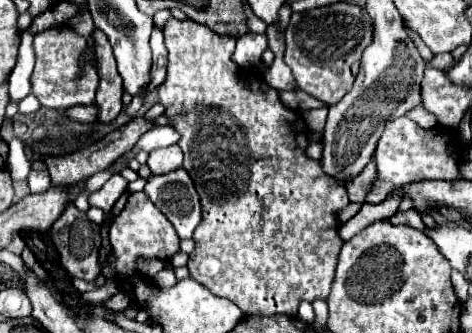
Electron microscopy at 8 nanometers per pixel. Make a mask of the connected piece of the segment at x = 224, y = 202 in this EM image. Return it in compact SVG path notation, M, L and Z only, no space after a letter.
M171 17L165 23L163 33L165 33L167 49L169 49L169 65L167 65L165 81L157 87L157 95L159 95L159 103L165 107L165 117L169 119L169 125L181 135L179 147L185 153L183 167L191 175L195 189L201 197L201 205L203 205L203 223L195 229L195 235L193 235L193 241L195 241L197 247L191 253L189 263L187 263L191 277L195 277L197 283L201 283L203 287L207 287L215 295L221 295L221 297L233 301L243 311L243 315L289 315L289 317L295 317L301 301L309 301L309 303L313 303L315 299L327 301L329 291L331 291L331 283L333 283L333 277L335 277L337 255L339 255L339 251L345 243L339 237L339 225L341 223L339 223L339 217L337 217L339 209L349 205L345 185L341 181L337 181L335 177L327 175L323 171L321 161L307 157L307 153L305 153L305 149L309 145L307 125L305 125L305 121L301 121L301 115L281 103L279 93L263 81L259 71L255 71L255 77L253 77L253 73L249 69L239 67L231 59L231 55L235 51L235 37L233 35L229 35L229 33L219 35L213 29L209 29L207 25L195 23L191 19L179 21L175 17Z

